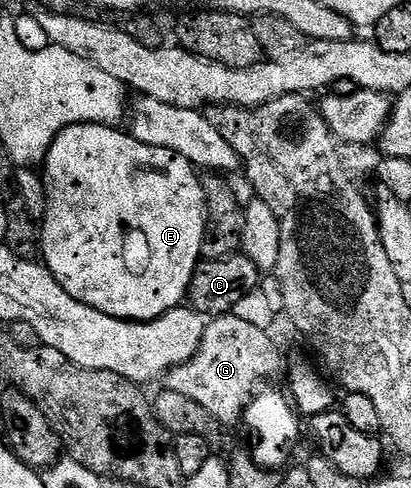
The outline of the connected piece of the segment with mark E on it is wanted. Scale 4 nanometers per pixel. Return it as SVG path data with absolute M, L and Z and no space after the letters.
M75 123L64 127L58 133L58 137L50 145L48 155L42 164L42 178L48 208L42 220L42 230L39 232L38 239L42 244L44 266L56 278L58 285L62 285L62 289L66 289L66 293L70 293L70 297L74 297L115 319L147 321L156 319L167 311L173 311L175 307L181 306L188 298L188 286L194 277L196 267L202 261L204 249L204 229L206 226L204 194L197 168L193 167L190 161L186 161L186 157L182 157L170 149L158 149L154 145L146 145L135 139L127 130L120 130L124 129L117 129L115 126L103 123Z

